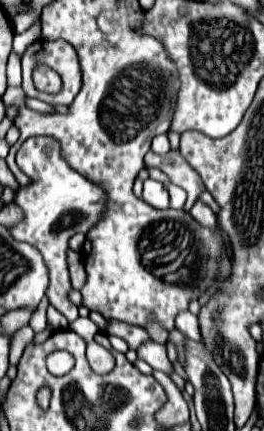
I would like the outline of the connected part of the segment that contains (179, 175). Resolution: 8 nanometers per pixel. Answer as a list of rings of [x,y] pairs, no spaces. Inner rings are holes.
[[[148,151],[146,157],[146,167],[164,167],[164,173],[168,175],[170,183],[182,187],[188,193],[188,201],[184,205],[184,211],[188,213],[192,205],[198,201],[200,191],[204,189],[200,175],[186,163],[186,159],[178,151],[170,151],[168,155],[156,155],[154,151]]]

